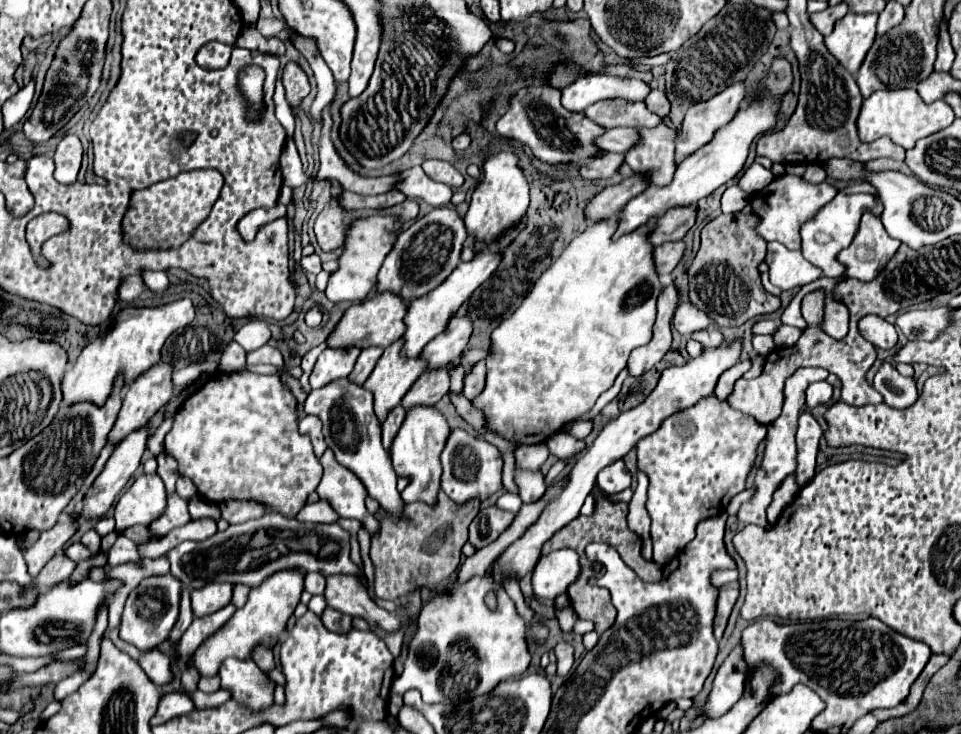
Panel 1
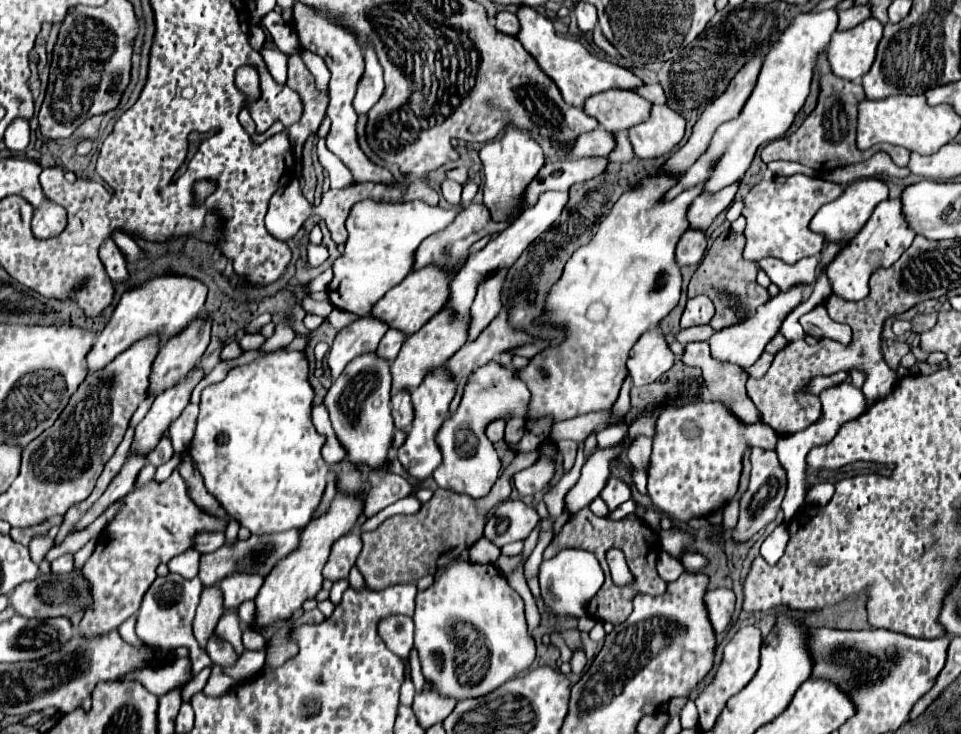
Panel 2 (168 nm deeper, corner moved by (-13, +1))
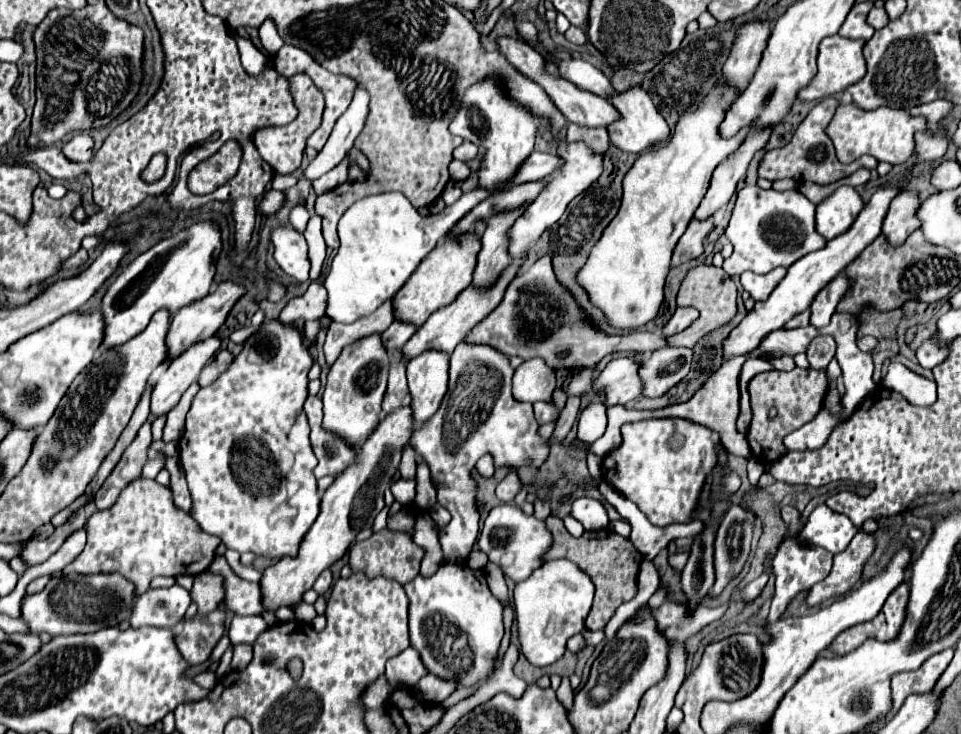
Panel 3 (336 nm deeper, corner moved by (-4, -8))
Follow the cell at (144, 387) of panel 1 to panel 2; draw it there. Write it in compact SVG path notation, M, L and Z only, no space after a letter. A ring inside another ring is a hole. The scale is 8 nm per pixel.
M195 320L187 330L161 346L149 376L147 396L157 398L165 390L177 386L197 366L209 344L209 332L209 320Z

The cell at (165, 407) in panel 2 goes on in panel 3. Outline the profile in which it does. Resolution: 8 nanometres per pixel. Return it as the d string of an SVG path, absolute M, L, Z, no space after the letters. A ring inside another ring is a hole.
M212 335L204 341L192 343L192 347L188 347L178 359L172 361L152 391L152 413L156 417L168 413L180 401L184 391L196 381L200 369L210 361L220 345L222 339L218 335Z

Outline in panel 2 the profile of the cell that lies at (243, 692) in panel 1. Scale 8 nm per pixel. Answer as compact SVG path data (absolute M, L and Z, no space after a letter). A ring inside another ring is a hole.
M211 636L211 640L209 640L207 654L209 654L209 658L213 660L213 664L217 664L217 666L221 666L221 668L231 668L231 666L235 666L235 662L239 660L239 656L237 656L237 652L233 650L233 646L231 646L229 642L225 642L225 640L215 638L215 636Z

